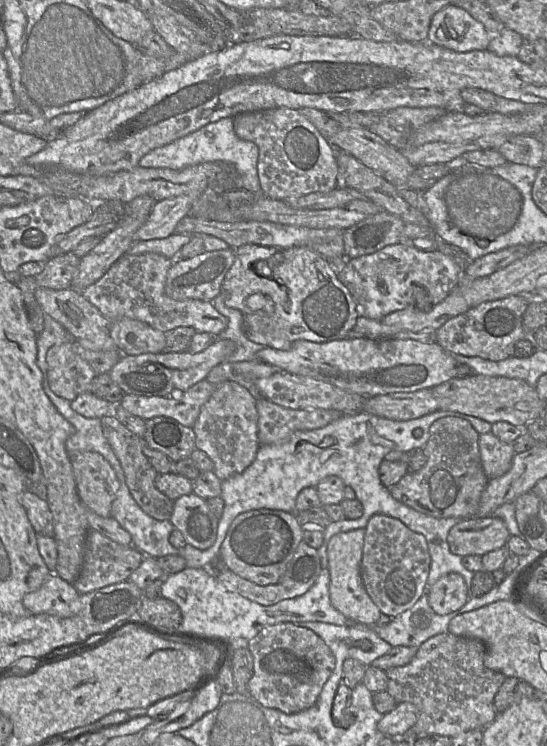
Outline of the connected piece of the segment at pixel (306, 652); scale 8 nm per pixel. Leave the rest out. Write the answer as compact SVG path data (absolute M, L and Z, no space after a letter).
M292 622L262 628L247 644L254 660L248 693L264 707L294 714L312 707L336 666L330 647L314 631Z

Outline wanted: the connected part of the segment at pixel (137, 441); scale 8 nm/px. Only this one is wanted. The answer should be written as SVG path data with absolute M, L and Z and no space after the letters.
M113 410L111 413L101 418L101 427L104 437L109 442L121 464L126 485L136 503L152 518L159 521L170 521L173 513L174 501L159 491L155 485L158 473L144 454L144 447L147 445L144 437L134 434L124 426L115 416Z

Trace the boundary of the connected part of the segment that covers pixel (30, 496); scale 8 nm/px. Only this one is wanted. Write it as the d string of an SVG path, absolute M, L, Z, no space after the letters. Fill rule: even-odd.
M25 490L19 500L36 534L54 537L54 518L47 500L30 490Z

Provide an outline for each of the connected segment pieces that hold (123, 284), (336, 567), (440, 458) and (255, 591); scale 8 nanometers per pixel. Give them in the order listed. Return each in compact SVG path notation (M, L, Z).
M157 253L122 255L95 283L81 293L109 320L127 317L144 322L152 328L168 332L177 327L192 327L196 332L220 335L228 319L210 301L198 299L175 300L165 293L168 270L174 259Z
M358 528L337 533L329 540L327 546L329 594L334 608L341 612L350 623L374 626L380 618L381 611L368 595L361 576L364 539L365 528Z
M455 416L437 419L430 426L429 432L429 440L423 448L427 457L426 464L418 472L406 473L398 483L388 488L391 495L414 510L435 518L466 519L476 517L482 493L489 482L481 464L479 433L470 422Z
M303 540L299 543L293 557L286 566L284 574L276 584L260 586L254 582L251 582L250 580L244 579L224 566L219 558L209 568L214 573L216 579L228 591L238 593L251 601L257 602L264 606L268 606L274 605L284 599L301 596L307 592L317 580L322 570L322 565L320 556L318 554L318 549L310 547Z

